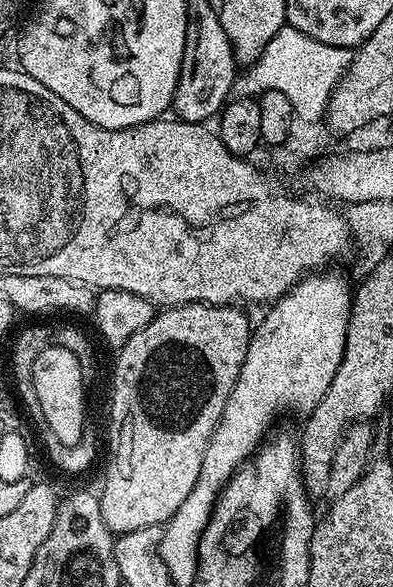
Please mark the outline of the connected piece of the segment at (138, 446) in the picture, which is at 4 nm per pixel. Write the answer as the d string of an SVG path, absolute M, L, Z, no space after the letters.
M195 302L185 306L169 306L161 309L156 317L142 328L142 332L134 332L126 344L119 347L116 363L112 366L112 455L108 458L108 471L104 474L104 487L98 490L100 507L102 508L102 520L106 528L113 535L119 536L138 532L138 528L150 528L151 526L163 527L182 508L182 500L190 496L190 488L198 480L198 472L202 472L202 456L206 456L206 448L210 444L210 436L214 436L214 428L222 416L222 408L226 408L226 400L238 380L238 372L246 360L248 351L248 339L252 337L253 327L248 326L248 318L240 311L239 305L207 306L205 302Z

